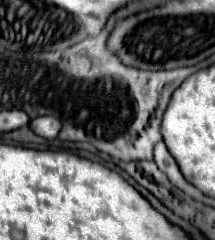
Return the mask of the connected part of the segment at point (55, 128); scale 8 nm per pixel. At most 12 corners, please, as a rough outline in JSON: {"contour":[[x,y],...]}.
{"contour":[[38,116],[30,128],[46,140],[62,130],[56,116]]}

